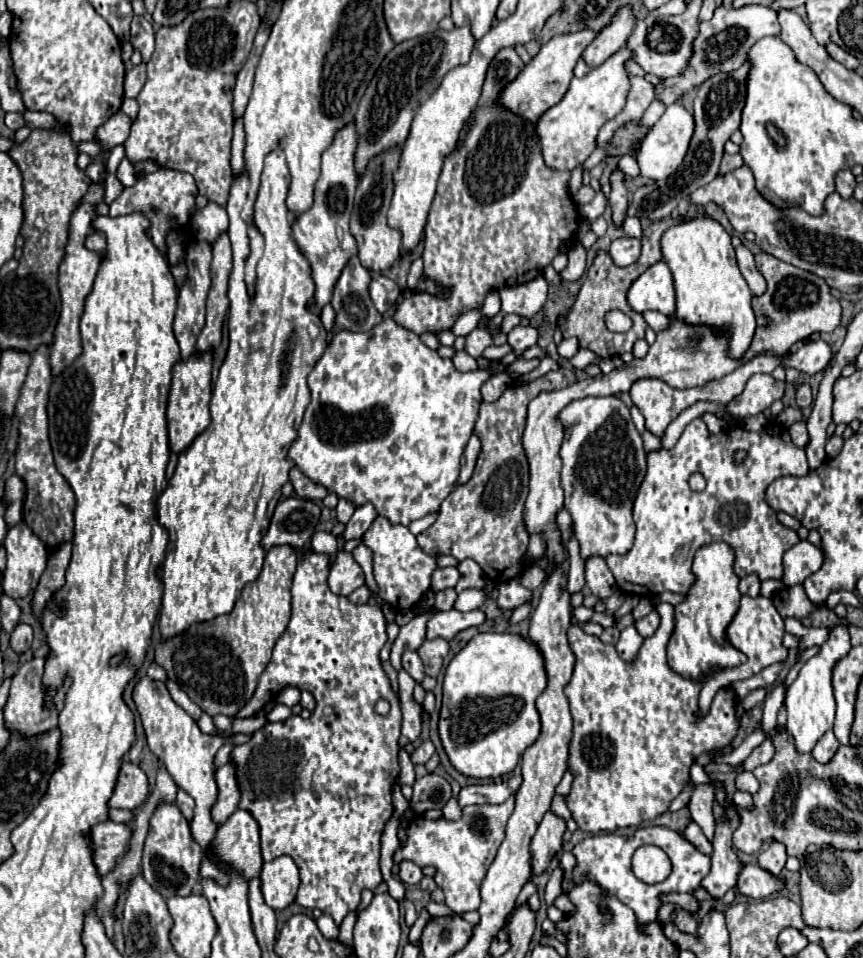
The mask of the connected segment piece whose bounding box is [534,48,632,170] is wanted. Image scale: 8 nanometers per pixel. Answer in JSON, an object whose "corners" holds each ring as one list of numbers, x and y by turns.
{"corners":[[620,48,604,64,592,68,584,78,574,78,564,98,538,118,534,126,548,168,574,170,592,154,592,150,596,148,598,130,624,108,626,94,630,88,628,74,624,70,624,62,628,58,632,58,632,52]]}

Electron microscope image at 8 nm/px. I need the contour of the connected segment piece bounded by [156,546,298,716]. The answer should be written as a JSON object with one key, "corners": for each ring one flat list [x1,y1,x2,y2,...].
{"corners":[[274,546,266,552,262,572,258,574,256,580,246,584,242,588,240,598,236,600,236,606,232,612,216,616,212,620,204,622,194,622,190,628,180,632,174,638,168,638,162,642,162,646,156,646,156,662,166,670,166,674,176,680,182,690,196,702,206,714,216,716,216,714,226,714,234,716,254,694,254,688,258,684,258,676,266,668,272,656,272,648,276,640,282,636,282,632,288,626,290,620,290,586,292,586,292,576,298,564,296,550,292,546]]}

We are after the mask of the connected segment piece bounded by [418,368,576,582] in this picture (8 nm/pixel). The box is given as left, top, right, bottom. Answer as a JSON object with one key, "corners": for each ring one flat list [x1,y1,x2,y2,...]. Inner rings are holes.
{"corners":[[568,368,548,372,530,384,512,384,504,394,488,404,482,402,476,434,482,440,482,450,472,478,456,486,442,502,436,522,418,534,418,544,428,554,450,554,458,562,472,558,496,582,506,582,522,572,522,556,528,546,528,532,524,528,522,510,528,496,528,460,522,448,522,432,526,426,526,406,544,390,560,390,576,382]]}

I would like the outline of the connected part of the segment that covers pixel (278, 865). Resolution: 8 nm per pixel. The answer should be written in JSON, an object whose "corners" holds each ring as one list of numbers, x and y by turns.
{"corners":[[280,856,272,862,264,862,260,870,260,882,266,904,274,910,282,910,296,898,296,890,300,884,298,866,290,856]]}

